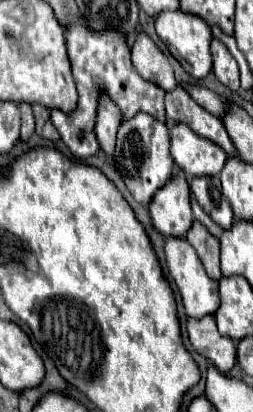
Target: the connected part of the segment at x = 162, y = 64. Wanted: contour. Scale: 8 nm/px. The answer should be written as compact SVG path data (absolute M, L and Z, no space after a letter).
M138 32L132 44L132 62L144 80L160 86L162 90L176 88L176 80L168 58L158 50L152 38L148 38L144 32Z

